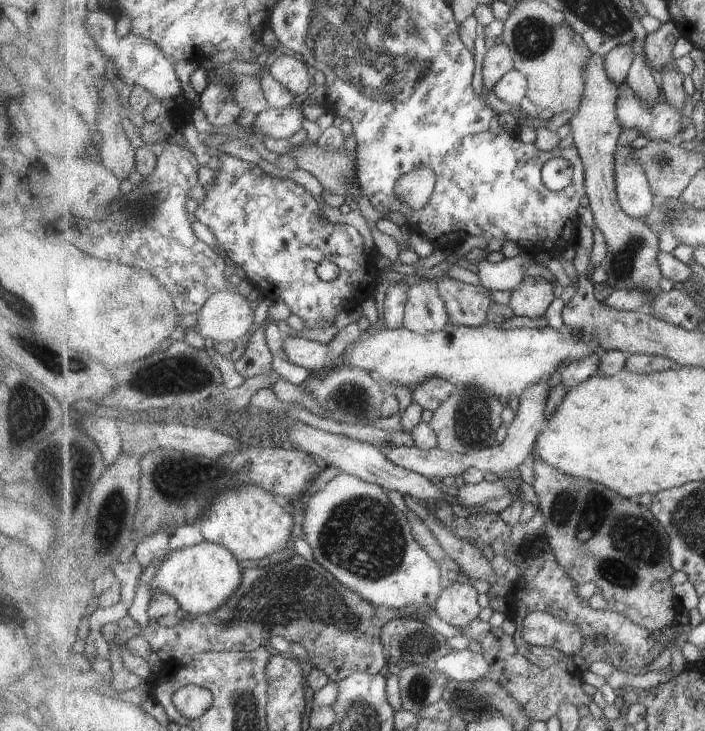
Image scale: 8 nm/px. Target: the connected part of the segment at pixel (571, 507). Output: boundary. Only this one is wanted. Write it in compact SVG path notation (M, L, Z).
M532 454L529 463L534 471L532 487L539 501L538 508L546 518L545 540L553 548L567 574L580 584L593 582L597 591L607 599L608 608L625 614L651 632L661 632L669 628L667 624L677 624L680 604L671 584L671 576L676 570L671 562L669 536L665 527L655 518L651 507L625 498L599 482L565 474L535 454Z

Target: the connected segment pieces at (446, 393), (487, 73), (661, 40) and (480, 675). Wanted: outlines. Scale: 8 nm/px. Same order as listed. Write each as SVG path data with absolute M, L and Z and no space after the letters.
M427 378L421 384L417 384L417 388L411 391L411 402L421 404L425 410L433 413L441 408L441 404L445 404L458 386L451 384L448 380L442 378Z
M503 42L485 51L482 64L484 86L493 90L499 80L514 69L513 58L511 49Z
M673 20L662 23L656 31L647 35L645 41L646 59L657 74L673 62L673 48L675 48L675 42L682 35L680 28Z
M456 650L434 664L454 681L477 682L485 679L491 670L491 664L483 652L475 653L469 650Z

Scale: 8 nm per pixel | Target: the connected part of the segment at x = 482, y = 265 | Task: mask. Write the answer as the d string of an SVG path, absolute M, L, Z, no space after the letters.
M521 250L519 255L504 259L500 263L491 263L486 259L479 261L474 267L480 279L480 284L493 292L514 291L524 280L525 272L533 256Z

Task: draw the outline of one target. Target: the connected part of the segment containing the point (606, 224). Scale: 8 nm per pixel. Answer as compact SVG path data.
M591 54L589 64L585 64L585 94L579 112L569 120L572 128L573 140L579 150L583 164L586 166L586 192L588 197L588 214L593 218L607 244L606 257L600 266L606 273L606 283L615 290L643 290L651 294L651 304L662 292L661 278L663 273L659 268L659 238L657 232L643 219L629 216L619 204L615 178L615 154L617 154L617 140L625 130L617 118L618 86L607 78L603 55Z

